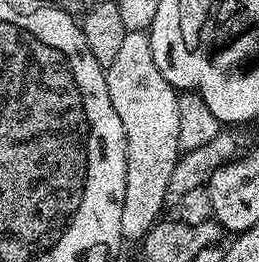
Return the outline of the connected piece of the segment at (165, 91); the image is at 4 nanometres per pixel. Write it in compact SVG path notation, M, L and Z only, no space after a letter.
M145 31L126 32L123 44L112 63L105 69L107 95L111 95L111 107L119 114L125 132L125 154L127 155L127 179L123 191L123 231L122 238L126 242L140 243L151 231L151 227L162 220L161 213L167 208L167 182L171 179L171 171L175 171L175 163L182 152L179 143L179 93L163 75L159 75L159 67L155 67L155 55L151 55L149 34Z

